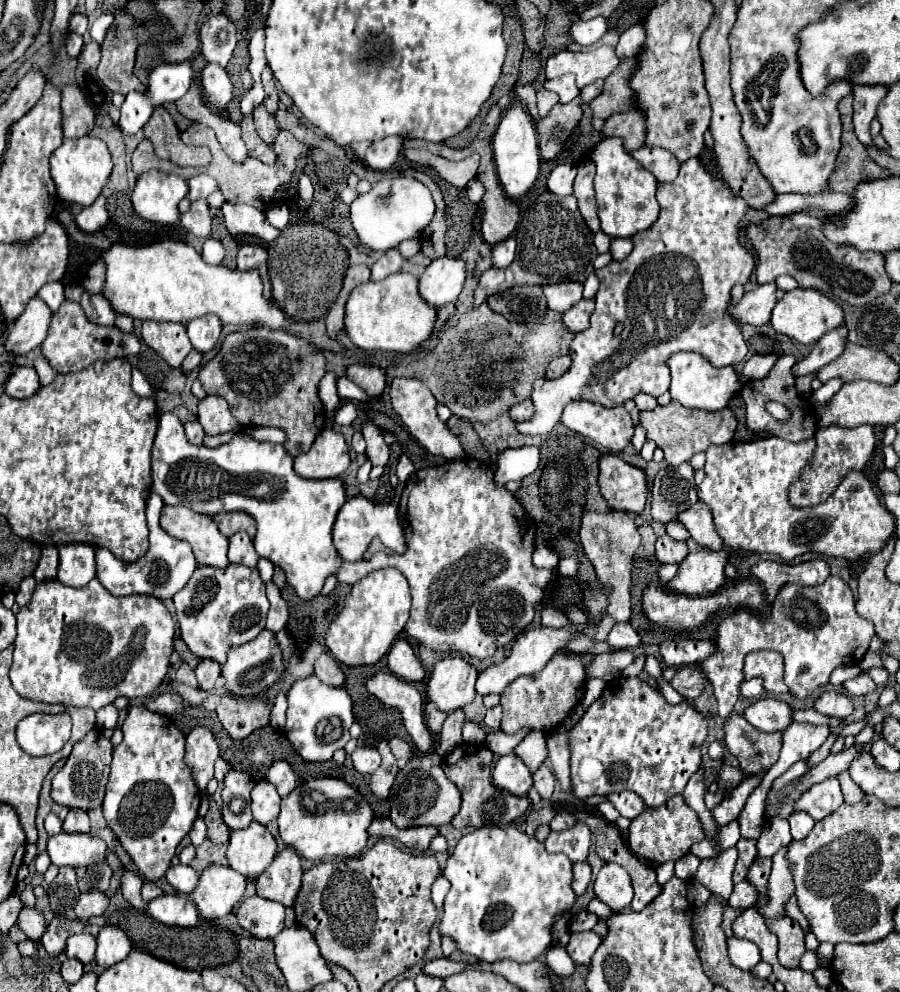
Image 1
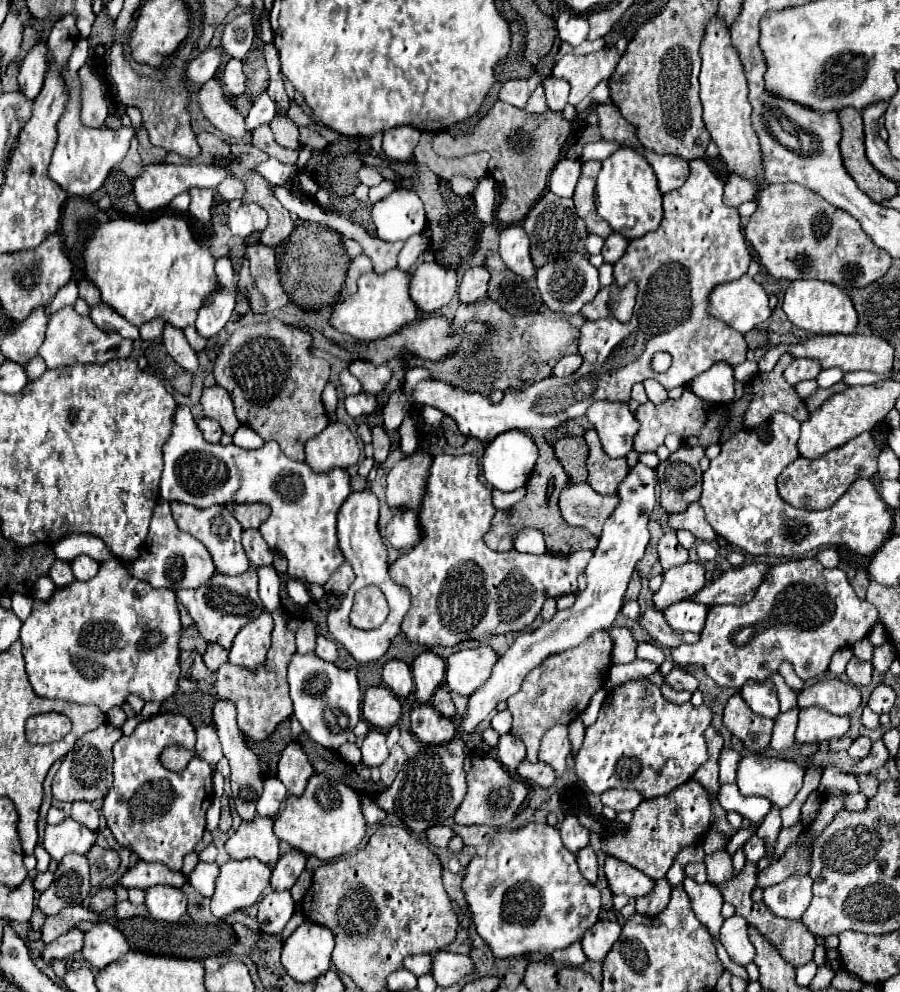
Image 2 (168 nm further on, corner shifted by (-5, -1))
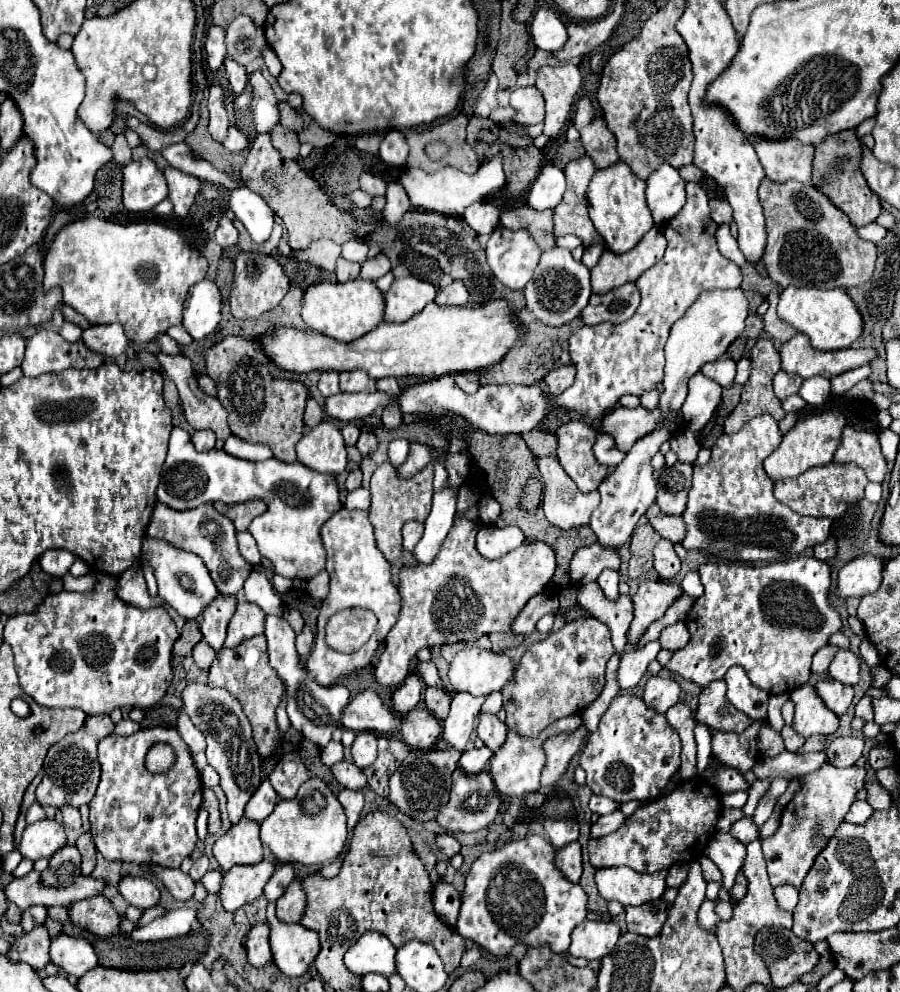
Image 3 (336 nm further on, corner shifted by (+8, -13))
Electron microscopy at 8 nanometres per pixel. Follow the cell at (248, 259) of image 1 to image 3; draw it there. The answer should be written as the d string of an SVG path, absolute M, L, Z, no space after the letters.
M242 251L238 253L234 265L236 265L236 275L234 275L232 291L230 291L230 307L232 307L232 315L238 319L260 317L262 313L276 307L290 289L290 279L286 277L282 265L272 255Z

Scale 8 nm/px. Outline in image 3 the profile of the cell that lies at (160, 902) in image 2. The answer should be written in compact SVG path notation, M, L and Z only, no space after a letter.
M124 875L118 881L118 891L128 903L140 909L150 909L160 899L160 891L152 885L152 881L148 881L146 877L136 877L136 875Z

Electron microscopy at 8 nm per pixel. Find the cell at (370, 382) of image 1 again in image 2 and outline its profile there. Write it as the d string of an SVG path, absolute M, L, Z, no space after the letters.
M355 359L349 365L349 371L361 381L363 391L365 393L373 393L373 395L381 393L383 387L391 379L391 369L387 369L385 365L373 365L373 363L361 361L361 359Z

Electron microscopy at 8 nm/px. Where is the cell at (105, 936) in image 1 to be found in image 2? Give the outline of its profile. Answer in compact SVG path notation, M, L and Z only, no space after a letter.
M95 923L91 931L85 933L83 955L93 969L103 969L109 963L121 959L129 951L125 935L111 923Z

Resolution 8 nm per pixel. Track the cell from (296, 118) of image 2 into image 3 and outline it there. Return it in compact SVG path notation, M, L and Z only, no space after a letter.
M280 101L278 103L278 107L280 107L280 125L284 125L286 129L290 129L290 131L296 131L296 133L300 133L302 129L304 129L304 119L302 119L302 115L296 111L296 109L292 109L286 101Z

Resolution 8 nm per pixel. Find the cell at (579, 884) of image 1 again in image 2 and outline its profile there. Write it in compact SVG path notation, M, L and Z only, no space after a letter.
M585 847L577 853L577 865L581 875L585 875L585 879L589 879L591 883L597 881L597 857L591 847Z

